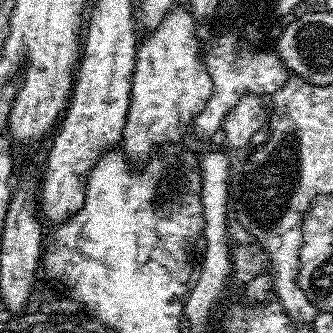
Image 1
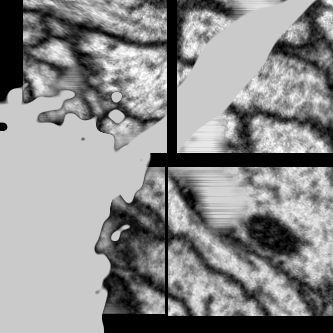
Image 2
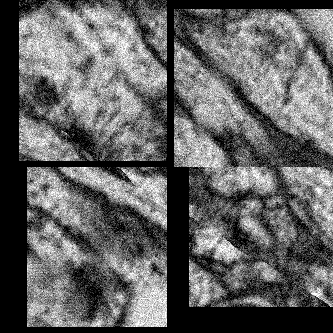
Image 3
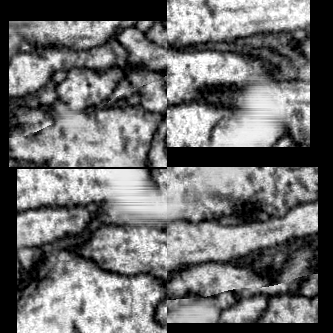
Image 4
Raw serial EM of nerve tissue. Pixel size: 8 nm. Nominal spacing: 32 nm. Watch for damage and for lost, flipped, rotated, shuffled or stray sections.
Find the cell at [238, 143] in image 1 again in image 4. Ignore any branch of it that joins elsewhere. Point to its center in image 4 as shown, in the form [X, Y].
[84, 88]

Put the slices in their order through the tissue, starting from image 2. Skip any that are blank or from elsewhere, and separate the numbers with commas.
2, 3, 4, 1

